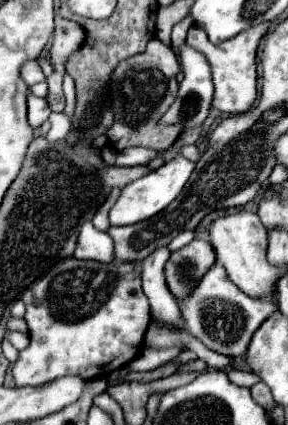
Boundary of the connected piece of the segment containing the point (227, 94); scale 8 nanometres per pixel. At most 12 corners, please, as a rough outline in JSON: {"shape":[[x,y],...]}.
{"shape":[[269,24],[221,44],[191,26],[187,44],[211,62],[211,106],[247,112],[257,98],[257,46]]}

